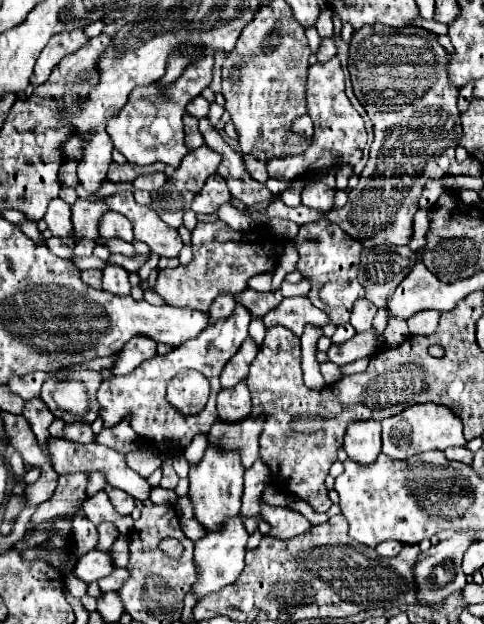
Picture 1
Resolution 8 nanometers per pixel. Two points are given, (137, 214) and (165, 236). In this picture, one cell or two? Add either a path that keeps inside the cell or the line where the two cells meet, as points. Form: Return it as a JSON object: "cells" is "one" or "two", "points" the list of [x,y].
{"cells":"one","points":[[150,229]]}

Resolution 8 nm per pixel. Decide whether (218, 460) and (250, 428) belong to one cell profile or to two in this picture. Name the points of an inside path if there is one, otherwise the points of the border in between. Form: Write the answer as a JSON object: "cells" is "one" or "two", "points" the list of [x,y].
{"cells":"two","points":[[208,446],[217,446],[219,449],[222,450],[238,451],[240,455],[241,465],[246,470]]}

